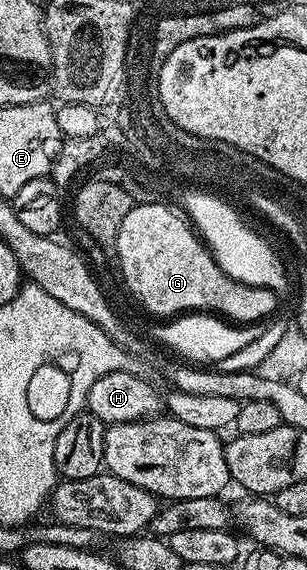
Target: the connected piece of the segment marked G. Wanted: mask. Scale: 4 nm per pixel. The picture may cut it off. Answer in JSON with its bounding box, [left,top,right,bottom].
[118,203,281,325]

